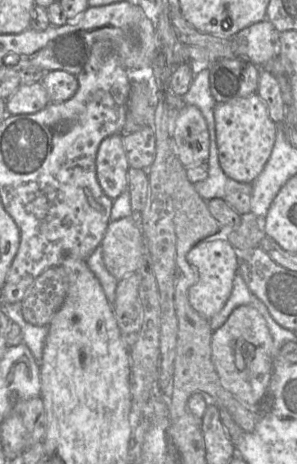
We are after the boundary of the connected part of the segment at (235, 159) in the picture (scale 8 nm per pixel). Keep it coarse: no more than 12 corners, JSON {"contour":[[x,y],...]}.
{"contour":[[256,93],[217,102],[221,168],[252,183],[278,124]]}

